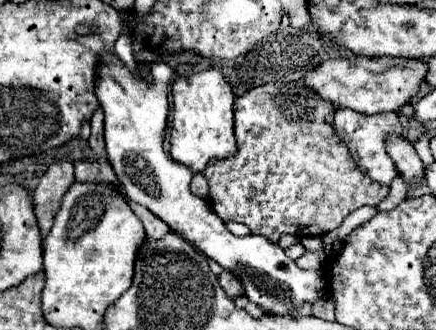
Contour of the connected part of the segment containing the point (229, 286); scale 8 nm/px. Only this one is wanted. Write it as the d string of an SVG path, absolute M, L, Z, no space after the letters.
M223 271L223 273L219 275L219 281L221 281L221 285L223 285L225 293L227 293L231 299L235 299L235 297L243 295L243 287L239 285L239 279L237 279L233 273Z

